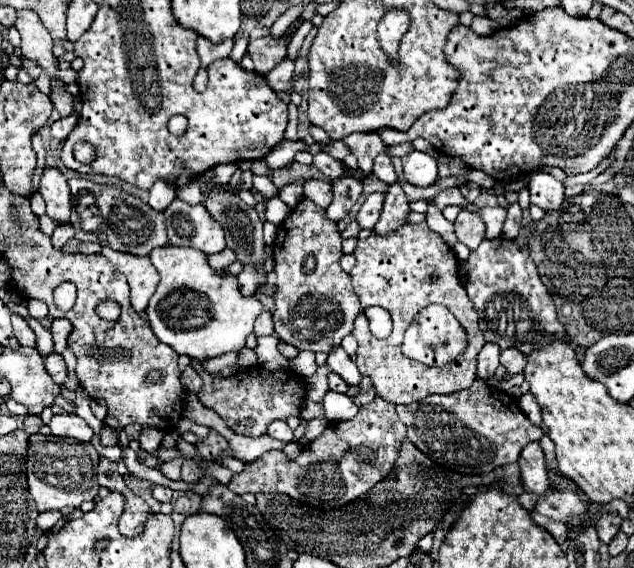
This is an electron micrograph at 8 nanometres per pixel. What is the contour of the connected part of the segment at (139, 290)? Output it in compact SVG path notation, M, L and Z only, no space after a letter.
M110 247L102 249L102 255L120 271L126 275L128 285L130 285L130 305L136 313L144 313L148 307L150 297L156 291L158 285L158 271L150 263L150 257L144 255L130 255L130 253L120 253Z

